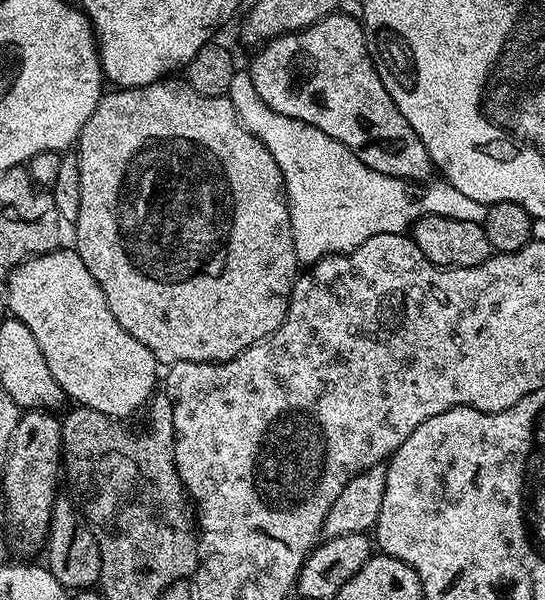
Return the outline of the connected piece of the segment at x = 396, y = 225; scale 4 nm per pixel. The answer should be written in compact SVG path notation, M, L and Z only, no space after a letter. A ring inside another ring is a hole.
M237 70L234 81L230 81L226 98L234 105L244 128L258 137L258 141L262 141L262 145L270 151L270 157L274 157L282 173L290 225L294 233L294 249L301 264L311 265L327 255L342 255L346 251L358 249L362 241L370 241L370 237L378 237L378 233L405 234L424 215L445 215L462 221L484 222L486 205L482 201L473 201L466 197L466 193L451 189L443 189L437 195L422 195L418 199L412 195L413 188L405 180L395 179L362 165L355 153L346 149L346 145L334 141L334 137L326 137L322 129L306 127L302 121L274 113L274 109L270 109L266 101L258 97L258 89L254 89L254 81L247 70Z

